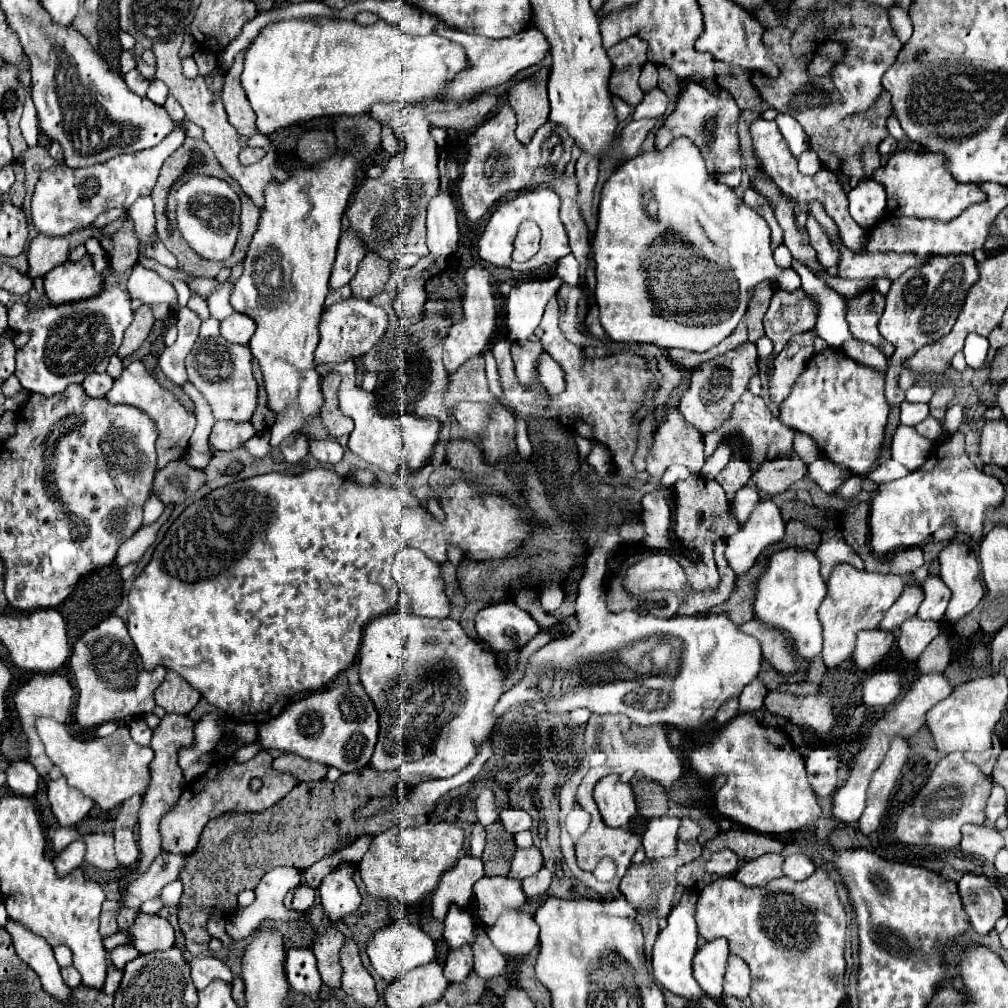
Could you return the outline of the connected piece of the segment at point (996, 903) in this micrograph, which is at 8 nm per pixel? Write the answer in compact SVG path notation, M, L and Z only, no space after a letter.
M964 874L958 882L958 892L970 924L978 934L988 934L994 922L1006 914L1006 902L988 876Z

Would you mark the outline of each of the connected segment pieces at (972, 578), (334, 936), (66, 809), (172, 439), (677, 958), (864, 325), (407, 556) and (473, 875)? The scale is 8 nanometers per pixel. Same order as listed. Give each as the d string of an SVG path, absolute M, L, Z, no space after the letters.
M948 542L938 556L940 560L940 578L950 588L952 598L946 610L950 622L960 620L970 614L978 600L984 596L984 586L980 580L980 562L970 546L962 542Z
M324 926L322 934L316 938L314 954L318 960L318 970L322 976L322 982L332 988L332 992L340 986L342 978L342 966L340 966L340 950L346 944L346 936L340 934L336 928Z
M64 776L48 782L48 800L60 826L78 824L94 804L90 798L82 796L82 792L78 792L76 788L70 788Z
M132 362L124 368L122 376L116 378L114 388L106 394L106 400L112 404L132 404L140 410L144 410L158 426L158 440L156 440L156 452L158 452L158 468L164 468L168 462L178 460L184 456L186 448L188 448L188 440L194 432L196 426L196 418L192 412L188 412L172 392L168 392L166 388L162 388L154 376L146 370L146 366L142 362Z
M684 890L682 898L678 900L678 904L672 908L668 916L668 926L660 930L656 944L654 944L654 952L652 952L652 968L654 968L656 982L686 1000L700 1000L706 996L692 976L692 958L696 954L696 942L698 942L696 920L694 920L696 902L698 902L698 892Z
M874 288L860 292L856 298L846 298L846 320L850 324L852 336L878 346L890 358L894 346L886 342L878 332L878 320L882 312L884 312L884 296Z
M404 548L398 552L394 562L394 578L400 584L402 592L408 596L408 608L412 614L428 616L428 618L448 618L450 602L444 594L444 580L440 576L440 566L434 564L422 550Z
M470 854L462 856L454 868L442 874L438 888L432 892L432 916L436 920L444 920L450 904L464 908L472 900L472 888L482 876L482 860Z

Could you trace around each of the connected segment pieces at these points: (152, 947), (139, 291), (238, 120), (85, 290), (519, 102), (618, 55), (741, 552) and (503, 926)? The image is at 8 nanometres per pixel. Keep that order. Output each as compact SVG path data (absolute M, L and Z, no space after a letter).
M138 912L132 926L124 930L130 936L130 944L138 952L156 952L166 950L174 944L174 932L170 930L170 922L158 914L142 914Z
M136 264L132 274L128 276L128 292L132 298L140 298L144 304L176 304L178 294L172 288L172 284L164 278L160 278L156 272L144 268L142 264Z
M242 50L234 58L234 64L226 72L222 100L224 100L224 108L228 112L230 124L238 130L240 136L250 138L256 134L256 124L254 124L256 116L254 116L254 110L250 108L250 102L248 102L244 88L242 88L242 82L240 82L240 74L244 68L244 52L246 50Z
M88 254L80 262L66 260L64 264L52 268L44 276L44 290L50 304L64 304L64 302L92 298L96 296L100 286L102 286L102 276L94 272Z
M532 80L520 84L520 90L526 90L528 96L508 96L508 104L518 118L516 136L522 144L528 144L536 130L548 122L548 94L544 84L534 84Z
M638 36L626 38L608 50L608 58L614 62L614 76L610 80L610 90L614 96L618 96L630 106L642 102L642 90L634 82L642 66L648 62L646 52L648 44Z
M762 500L750 514L748 522L740 526L736 536L726 540L726 560L736 576L744 576L760 556L760 552L784 536L784 520L772 500Z
M506 910L488 930L492 944L506 956L526 956L538 946L538 924L530 914Z

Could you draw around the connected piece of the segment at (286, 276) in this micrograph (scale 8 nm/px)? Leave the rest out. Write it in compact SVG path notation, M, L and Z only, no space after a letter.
M336 152L336 156L332 156L330 160L322 160L312 168L292 172L290 180L286 180L284 184L276 182L266 188L266 204L262 208L258 232L254 234L244 260L244 274L234 284L234 294L230 294L232 308L256 322L256 332L250 338L248 348L260 362L264 388L268 394L268 408L276 416L274 424L270 426L270 446L280 446L286 436L300 432L306 424L320 416L324 404L320 374L314 364L314 350L320 340L318 322L324 310L324 300L328 296L328 280L336 258L336 246L342 234L342 214L348 206L352 188L356 186L356 160L358 156Z

